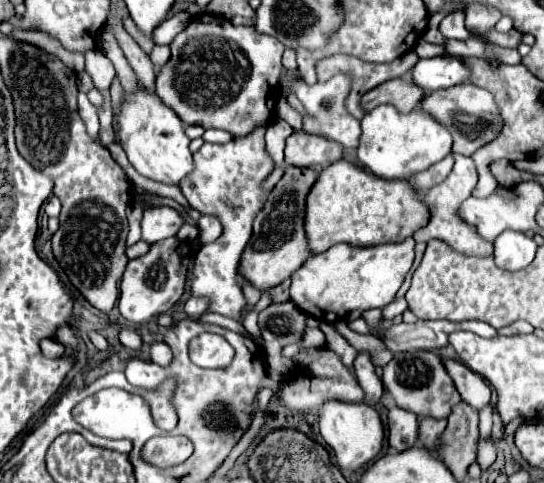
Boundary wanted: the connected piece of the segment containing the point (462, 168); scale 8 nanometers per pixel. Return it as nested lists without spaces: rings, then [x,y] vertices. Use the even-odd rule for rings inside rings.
[[[454,154],[456,158],[456,164],[452,168],[452,172],[448,174],[448,178],[430,188],[426,194],[424,194],[424,202],[430,206],[430,220],[428,224],[416,231],[413,235],[414,240],[418,242],[427,243],[431,239],[444,240],[446,244],[450,244],[454,250],[458,250],[460,254],[478,254],[478,256],[488,256],[492,254],[492,242],[484,240],[478,230],[470,224],[466,224],[460,216],[458,216],[458,208],[460,204],[472,196],[472,190],[476,188],[476,182],[478,182],[478,172],[476,172],[476,166],[474,166],[474,160],[472,158],[466,158],[466,156],[460,156],[460,154]]]

